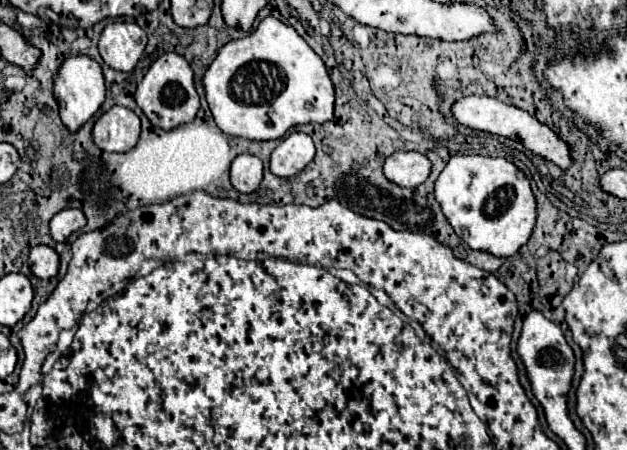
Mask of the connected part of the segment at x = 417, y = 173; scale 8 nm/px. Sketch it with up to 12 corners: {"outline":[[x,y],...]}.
{"outline":[[394,152],[384,176],[414,188],[430,174],[420,152]]}

